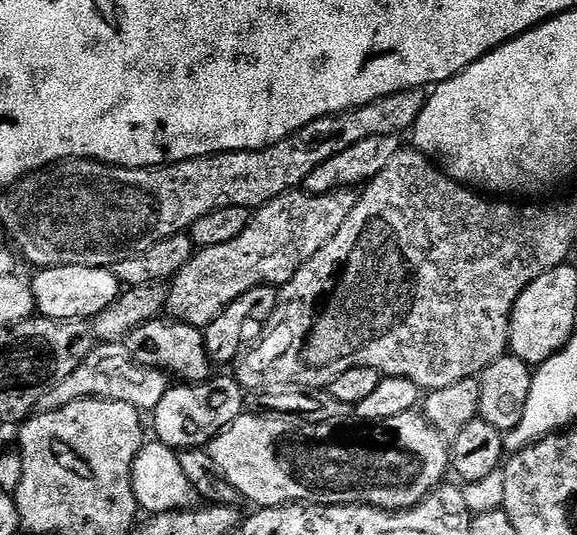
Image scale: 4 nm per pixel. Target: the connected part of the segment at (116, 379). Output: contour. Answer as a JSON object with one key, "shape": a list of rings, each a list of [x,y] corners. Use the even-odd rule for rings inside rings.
{"shape":[[[103,343],[95,346],[92,353],[88,353],[86,360],[72,372],[72,377],[64,377],[60,385],[52,385],[52,389],[48,389],[44,397],[40,397],[37,410],[64,409],[64,405],[72,405],[72,401],[81,399],[107,399],[127,403],[137,411],[150,413],[156,405],[160,405],[160,397],[164,397],[171,386],[167,372],[140,365],[140,361],[136,361],[136,357],[132,357],[130,350],[122,343]]]}

